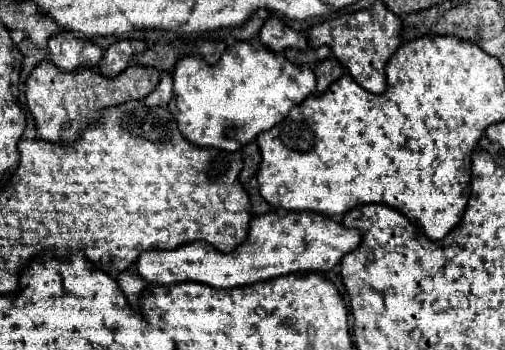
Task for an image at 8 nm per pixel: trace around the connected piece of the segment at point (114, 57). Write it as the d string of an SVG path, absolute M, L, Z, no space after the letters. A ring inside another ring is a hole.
M118 41L118 43L114 43L104 53L104 57L102 57L100 65L98 65L100 73L104 77L116 77L116 75L120 75L128 67L128 63L132 59L130 53L136 55L136 43L134 41Z

